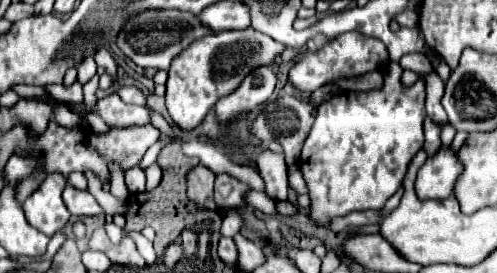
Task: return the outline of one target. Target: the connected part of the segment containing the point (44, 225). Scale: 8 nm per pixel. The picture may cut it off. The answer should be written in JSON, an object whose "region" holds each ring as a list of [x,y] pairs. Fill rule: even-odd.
{"region":[[[56,172],[48,176],[22,204],[26,220],[46,236],[54,236],[70,220],[70,212],[62,202],[64,186],[64,175]]]}

